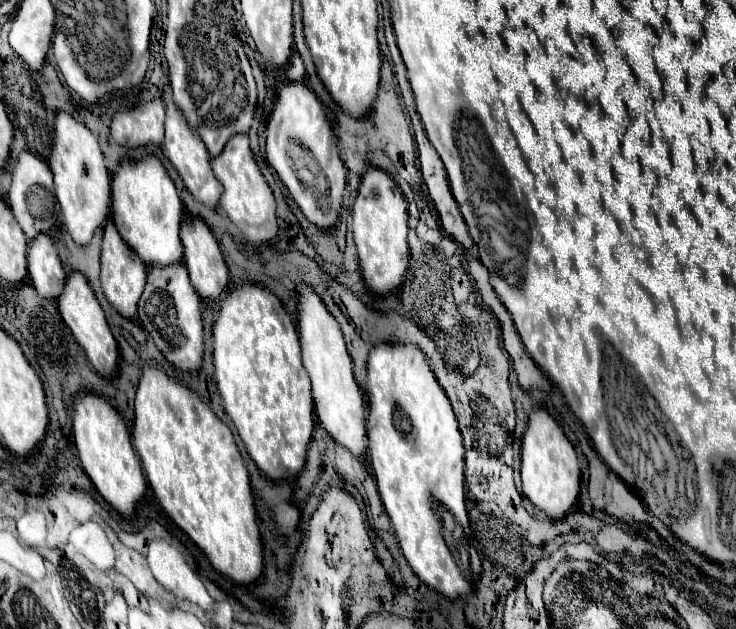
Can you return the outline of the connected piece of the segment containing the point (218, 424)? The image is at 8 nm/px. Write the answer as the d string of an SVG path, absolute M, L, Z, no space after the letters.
M146 364L142 368L136 388L134 414L134 448L142 462L144 474L166 514L196 542L196 546L208 556L218 572L242 584L254 582L262 574L260 532L256 524L248 470L242 462L232 430L216 418L212 408L196 392L186 388L180 380L170 378L160 364Z

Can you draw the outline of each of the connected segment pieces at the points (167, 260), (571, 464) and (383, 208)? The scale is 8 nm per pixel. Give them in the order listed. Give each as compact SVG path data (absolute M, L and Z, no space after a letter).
M156 156L124 160L118 166L116 178L112 180L112 218L124 242L142 258L144 264L166 266L182 260L184 254L178 236L182 200L164 164Z
M542 406L530 410L528 428L522 438L522 490L532 504L550 518L564 518L580 492L580 464L576 450L554 416Z
M368 166L360 188L358 196L354 200L352 208L352 226L354 226L354 242L358 248L358 258L360 258L360 268L364 282L378 294L386 294L392 288L396 288L408 268L408 204L404 200L402 192L396 192L398 184L394 178L376 166Z

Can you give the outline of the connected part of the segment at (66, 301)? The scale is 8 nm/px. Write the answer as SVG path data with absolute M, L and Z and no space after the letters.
M68 272L68 282L64 286L64 294L60 294L60 298L58 298L58 310L60 310L66 326L72 330L74 338L78 340L78 344L84 348L92 368L100 376L112 378L112 374L118 366L118 346L116 346L116 340L108 328L104 310L102 310L100 302L96 300L94 290L88 286L88 282L84 282L82 274Z

